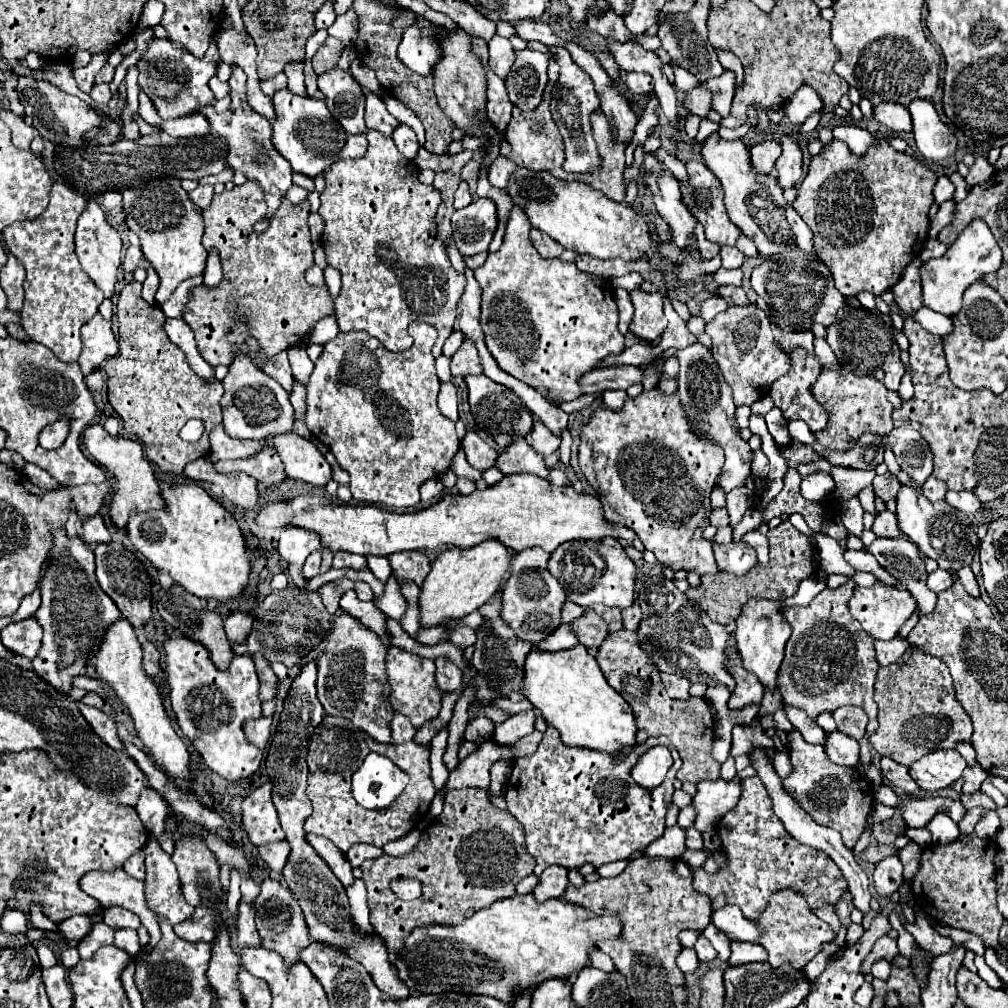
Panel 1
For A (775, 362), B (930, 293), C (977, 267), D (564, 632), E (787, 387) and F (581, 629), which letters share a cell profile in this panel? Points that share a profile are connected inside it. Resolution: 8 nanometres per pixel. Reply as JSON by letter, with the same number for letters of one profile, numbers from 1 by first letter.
{"A":1,"B":2,"C":2,"D":3,"E":4,"F":5}

